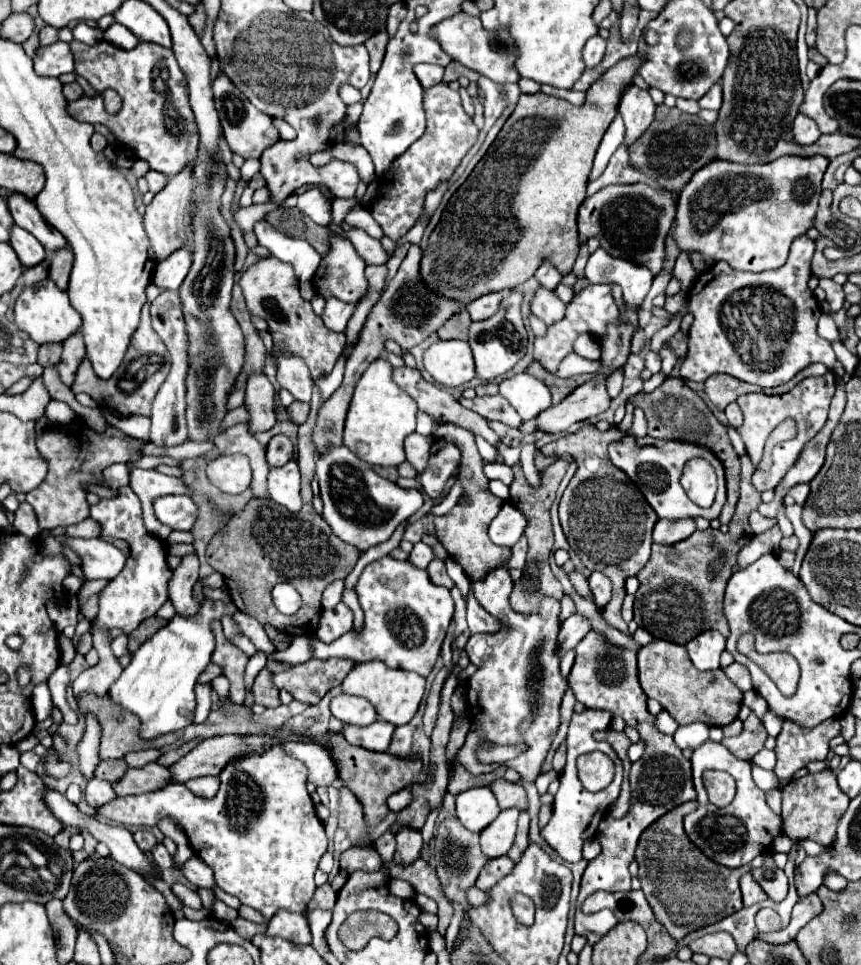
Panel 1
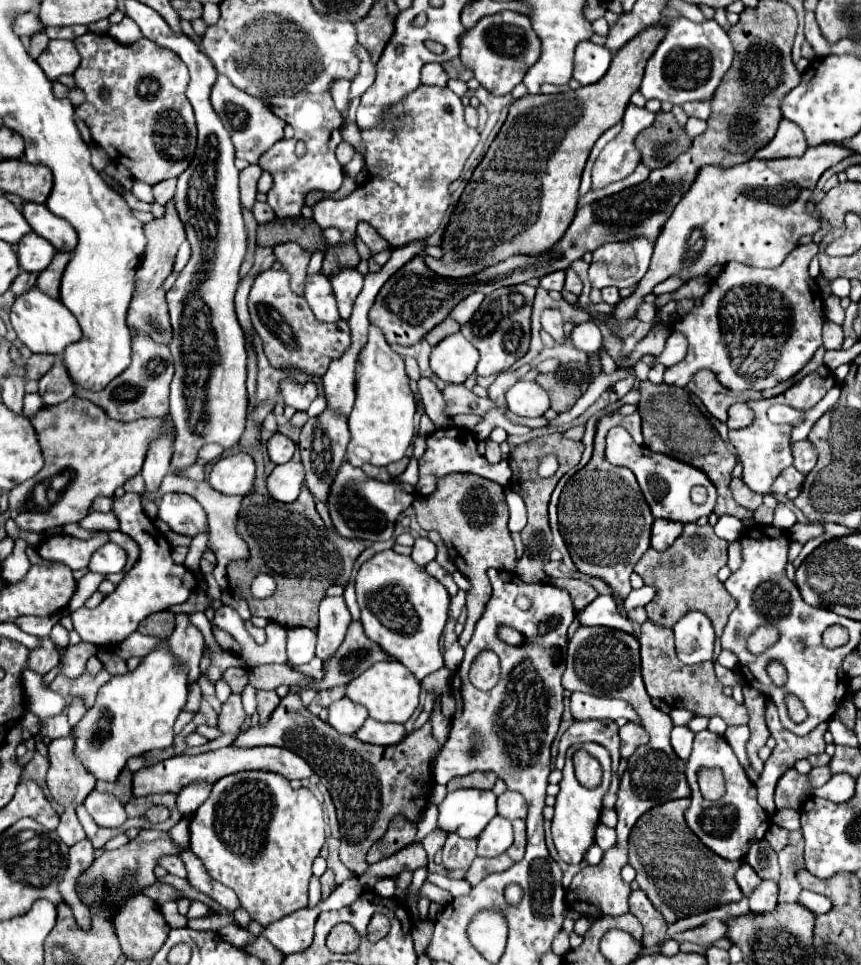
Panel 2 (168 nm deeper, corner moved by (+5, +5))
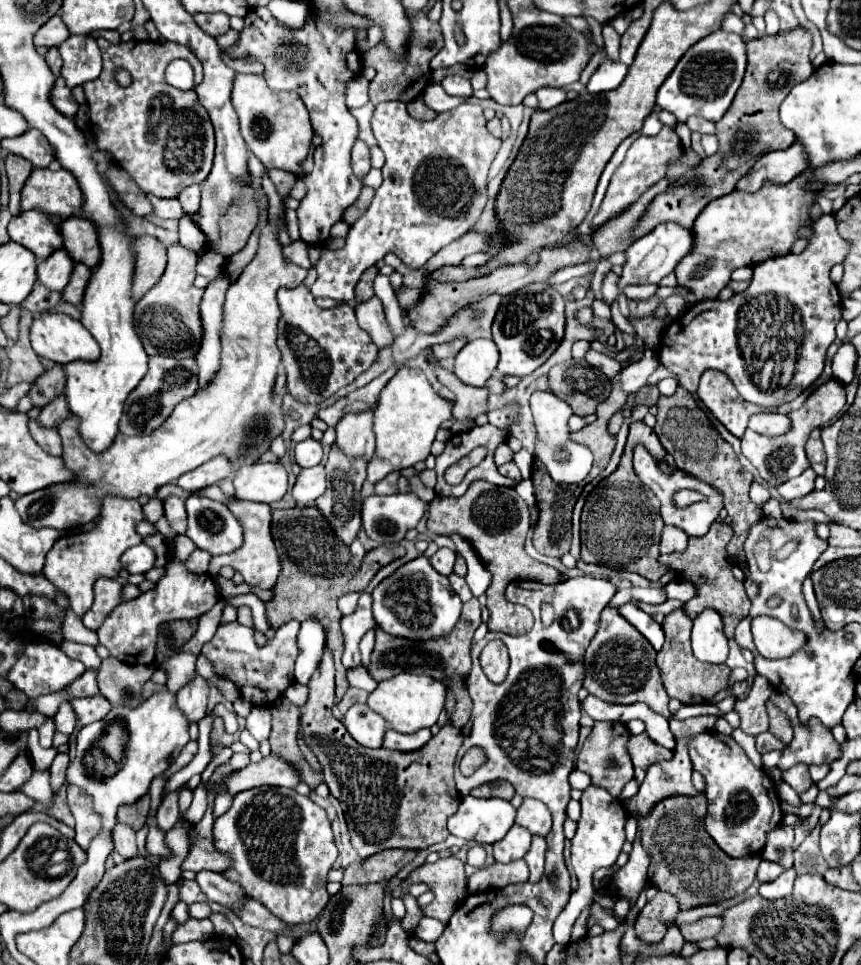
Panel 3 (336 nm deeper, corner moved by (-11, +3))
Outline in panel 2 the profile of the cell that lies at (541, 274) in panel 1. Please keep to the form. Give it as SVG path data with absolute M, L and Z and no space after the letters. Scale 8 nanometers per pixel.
M564 272L546 274L544 278L540 278L540 286L546 290L562 290L564 288Z

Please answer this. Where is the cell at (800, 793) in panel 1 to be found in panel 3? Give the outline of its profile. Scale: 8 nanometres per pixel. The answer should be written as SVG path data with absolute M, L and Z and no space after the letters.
M796 764L790 770L784 770L782 780L788 782L796 792L804 792L804 790L808 790L812 786L812 780L810 780L806 764Z

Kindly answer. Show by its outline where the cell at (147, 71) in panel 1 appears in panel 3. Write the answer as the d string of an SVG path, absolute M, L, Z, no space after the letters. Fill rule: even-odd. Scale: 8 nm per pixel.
M98 38L98 46L104 60L102 74L82 86L98 150L110 152L114 162L122 166L146 194L154 194L158 198L176 198L184 188L202 184L214 160L212 122L194 90L184 92L164 80L164 70L170 60L184 58L194 68L194 84L200 84L200 60L186 46L174 42L130 40L112 44ZM118 66L132 74L132 84L128 88L122 88L114 80L114 70Z

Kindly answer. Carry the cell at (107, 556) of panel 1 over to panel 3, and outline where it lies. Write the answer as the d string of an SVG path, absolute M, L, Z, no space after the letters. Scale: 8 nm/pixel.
M144 542L138 546L128 548L122 554L122 566L130 572L130 574L146 574L156 562L156 554L150 546L146 546Z

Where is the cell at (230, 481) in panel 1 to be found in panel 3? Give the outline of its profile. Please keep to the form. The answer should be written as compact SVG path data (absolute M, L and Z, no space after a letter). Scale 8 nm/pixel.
M258 462L242 466L234 478L236 498L272 504L284 498L288 490L288 474L280 462Z

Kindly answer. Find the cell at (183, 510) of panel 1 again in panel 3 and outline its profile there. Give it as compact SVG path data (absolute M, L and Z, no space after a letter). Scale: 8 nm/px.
M192 494L186 500L188 532L186 536L210 556L230 554L244 542L242 526L228 506L206 496Z

